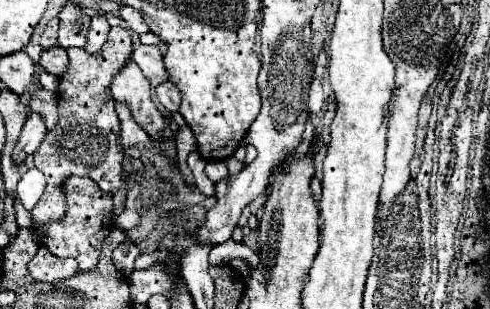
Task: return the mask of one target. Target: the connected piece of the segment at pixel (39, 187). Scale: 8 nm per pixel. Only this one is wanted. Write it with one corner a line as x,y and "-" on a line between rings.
31,167
19,181
17,185
17,199
25,205
25,209
33,209
33,205
41,199
41,195
45,193
47,181
43,177
41,171
37,171
35,167

